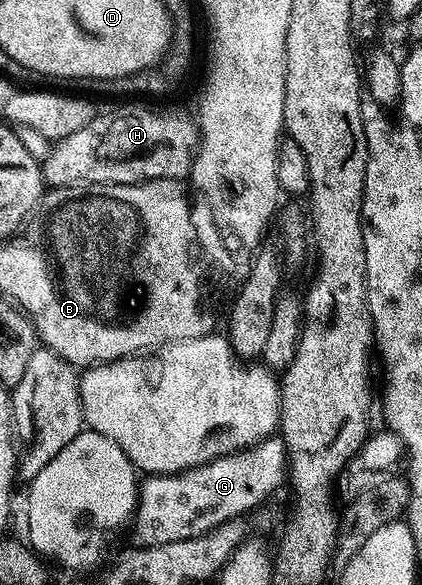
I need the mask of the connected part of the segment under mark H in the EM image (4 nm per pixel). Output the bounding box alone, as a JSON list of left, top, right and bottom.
[41,104,199,188]

